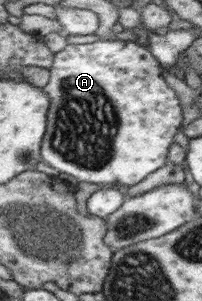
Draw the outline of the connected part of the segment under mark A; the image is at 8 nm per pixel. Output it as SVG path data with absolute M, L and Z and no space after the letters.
M117 38L67 44L61 51L54 53L53 63L48 69L48 82L42 87L47 89L47 95L51 97L51 117L46 117L47 137L43 137L45 164L59 173L75 177L81 183L119 183L127 187L163 167L168 160L171 139L183 119L179 99L173 89L165 85L159 64L145 46Z

